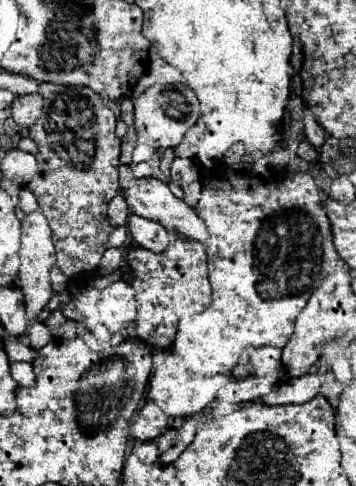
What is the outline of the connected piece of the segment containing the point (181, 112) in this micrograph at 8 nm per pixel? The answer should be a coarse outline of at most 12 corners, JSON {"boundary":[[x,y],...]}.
{"boundary":[[187,83],[135,97],[139,141],[175,147],[199,115]]}

